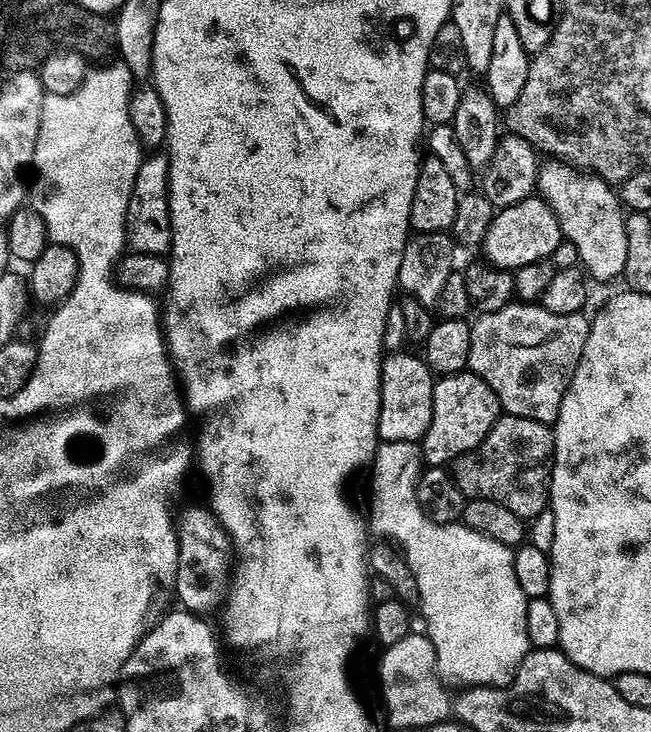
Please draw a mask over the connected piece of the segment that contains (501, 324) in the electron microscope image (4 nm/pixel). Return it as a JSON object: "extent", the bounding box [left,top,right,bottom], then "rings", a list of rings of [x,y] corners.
{"extent":[467,302,590,426],"rings":[[[513,302],[507,304],[505,308],[497,312],[481,312],[475,318],[477,320],[473,319],[471,321],[472,333],[470,334],[470,358],[468,359],[467,371],[480,376],[482,382],[486,382],[486,386],[490,386],[490,390],[494,390],[501,409],[507,415],[530,418],[534,422],[542,422],[549,426],[555,425],[558,418],[558,410],[562,406],[562,398],[570,386],[570,378],[574,378],[574,370],[578,370],[578,362],[582,358],[582,346],[586,346],[588,325],[590,323],[589,317],[579,312],[575,312],[574,314],[554,314],[536,302]]]}

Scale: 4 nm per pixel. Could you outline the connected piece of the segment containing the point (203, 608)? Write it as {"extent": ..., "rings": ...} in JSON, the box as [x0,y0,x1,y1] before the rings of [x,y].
{"extent":[174,504,234,614],"rings":[[[192,504],[189,508],[184,508],[180,512],[178,512],[178,523],[176,524],[176,575],[174,577],[174,585],[176,584],[176,596],[181,600],[183,607],[187,609],[187,611],[194,612],[197,614],[208,614],[204,612],[208,612],[211,608],[219,609],[221,607],[222,601],[226,596],[226,589],[230,584],[230,565],[234,560],[234,549],[232,546],[232,541],[228,538],[228,531],[220,525],[220,519],[214,515],[211,507],[203,506],[204,508],[199,508],[198,505]]]}

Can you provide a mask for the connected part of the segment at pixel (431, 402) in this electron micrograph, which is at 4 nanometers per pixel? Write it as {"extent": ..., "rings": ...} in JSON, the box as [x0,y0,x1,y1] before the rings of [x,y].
{"extent":[378,350,435,442],"rings":[[[396,350],[385,355],[380,369],[380,418],[378,428],[384,442],[423,441],[428,427],[432,425],[432,410],[435,405],[434,373],[419,355],[411,356],[408,350]]]}

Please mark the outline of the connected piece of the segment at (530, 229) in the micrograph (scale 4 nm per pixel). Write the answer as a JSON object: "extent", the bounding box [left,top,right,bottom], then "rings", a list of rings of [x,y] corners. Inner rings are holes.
{"extent":[482,194,562,270],"rings":[[[533,194],[514,205],[501,207],[490,222],[490,230],[486,230],[486,238],[482,245],[487,263],[509,270],[517,270],[528,263],[549,259],[562,243],[560,223],[554,210],[539,195]]]}

